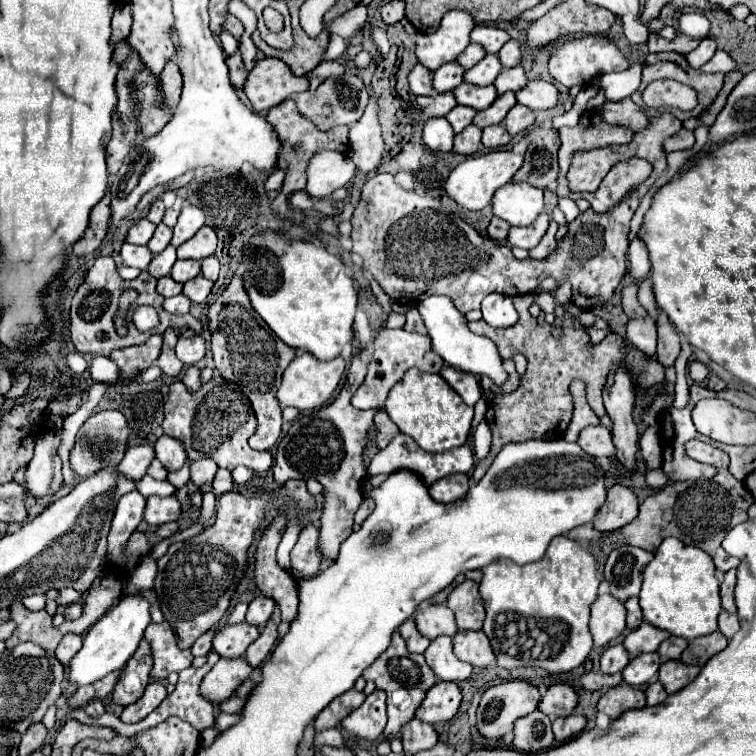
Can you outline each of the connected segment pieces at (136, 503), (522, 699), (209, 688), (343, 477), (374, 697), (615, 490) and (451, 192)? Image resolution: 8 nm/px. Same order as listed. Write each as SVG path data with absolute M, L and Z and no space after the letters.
M138 490L128 492L120 498L120 502L116 506L116 512L114 512L112 528L110 528L110 534L108 534L110 556L118 556L122 552L122 546L128 542L130 534L142 522L144 504L146 504L146 500L144 500L144 496L138 494Z
M508 680L484 692L478 712L476 728L486 738L502 738L512 730L516 718L538 708L538 688L526 680Z
M220 658L216 662L216 666L204 676L202 686L200 686L200 692L210 702L220 704L250 674L252 674L252 668L248 666L248 662L244 662L244 658L230 658L230 660L228 658Z
M358 336L352 342L352 364L346 374L346 382L340 394L334 398L332 404L316 410L310 416L300 416L292 422L290 430L278 444L276 460L272 466L274 480L284 484L290 478L290 472L306 472L310 478L318 480L324 486L326 504L322 508L320 520L320 552L328 558L338 556L340 544L352 534L354 514L362 502L360 482L366 478L366 468L362 462L362 452L366 446L366 434L374 426L376 410L358 410L350 404L350 398L360 388L366 376L366 362L362 362L362 346Z
M374 690L360 708L342 720L342 728L356 738L374 740L384 732L386 726L386 694Z
M614 484L608 488L604 508L598 510L598 514L594 518L594 528L600 532L618 530L618 528L630 524L636 516L638 516L636 494L622 484Z
M492 150L492 152L488 152L488 154L480 154L480 156L468 158L468 160L464 160L462 164L458 164L458 166L450 172L450 176L448 176L444 188L446 188L448 196L450 196L454 202L458 202L462 208L482 210L484 206L490 204L494 192L496 192L500 186L504 186L504 184L508 184L508 182L512 180L512 176L520 170L522 160L524 160L524 156L522 156L522 154L514 154L512 150Z

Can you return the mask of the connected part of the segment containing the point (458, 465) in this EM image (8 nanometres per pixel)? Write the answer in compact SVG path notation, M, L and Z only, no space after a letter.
M396 434L392 438L392 442L380 450L370 466L368 466L368 476L376 476L376 474L392 474L394 470L412 470L416 472L428 486L434 484L436 480L448 476L448 474L456 474L456 472L470 472L474 468L474 452L470 446L458 446L458 448L452 448L452 450L446 450L442 454L430 454L430 452L424 452L412 438L408 438L406 434Z

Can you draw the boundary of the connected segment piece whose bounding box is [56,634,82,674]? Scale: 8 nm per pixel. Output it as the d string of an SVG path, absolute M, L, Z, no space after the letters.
M66 634L60 640L60 646L56 648L56 658L64 666L66 674L68 674L68 660L72 660L80 652L80 646L82 646L82 638L76 636L76 634Z

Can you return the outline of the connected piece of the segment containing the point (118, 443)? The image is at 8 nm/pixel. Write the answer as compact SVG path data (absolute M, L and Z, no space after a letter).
M104 410L104 412L92 414L84 422L84 426L80 428L80 432L76 436L76 446L70 452L72 470L80 478L86 478L86 476L98 472L100 468L106 468L110 464L118 464L124 458L124 452L128 448L128 434L130 434L130 428L128 428L128 422L126 422L122 412Z

